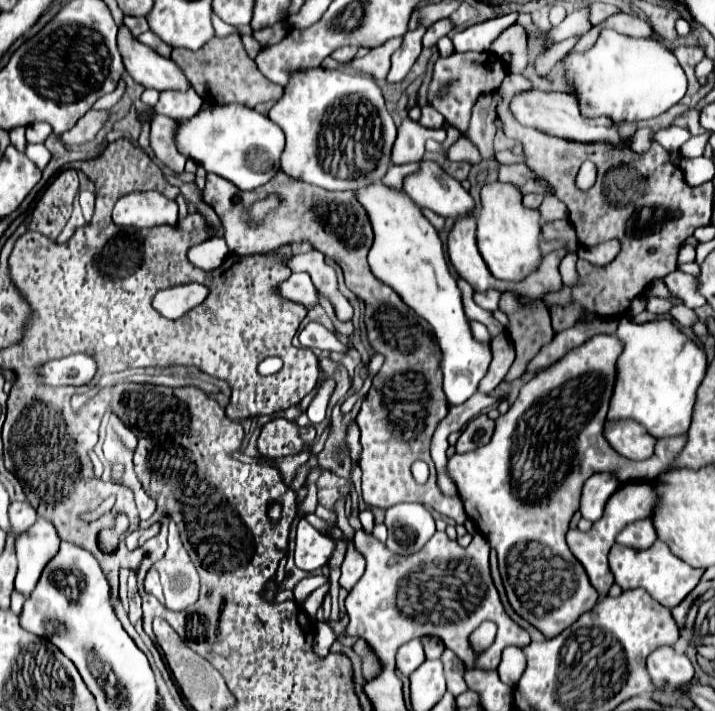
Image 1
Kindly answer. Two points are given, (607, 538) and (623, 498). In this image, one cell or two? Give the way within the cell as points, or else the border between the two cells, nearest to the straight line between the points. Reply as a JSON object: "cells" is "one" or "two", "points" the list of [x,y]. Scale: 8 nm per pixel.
{"cells":"one","points":[[617,517]]}

